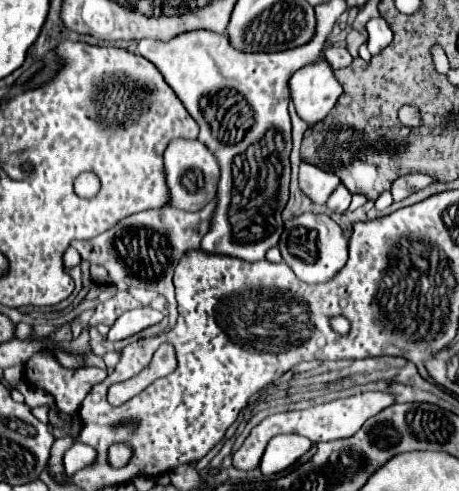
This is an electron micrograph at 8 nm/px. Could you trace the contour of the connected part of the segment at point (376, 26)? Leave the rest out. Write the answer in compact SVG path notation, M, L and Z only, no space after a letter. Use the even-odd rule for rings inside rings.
M381 16L369 20L367 32L369 32L369 42L367 42L367 46L369 46L369 52L371 52L371 54L379 54L379 52L385 50L385 48L391 44L391 40L393 40L393 32L391 32L389 24L387 24Z

